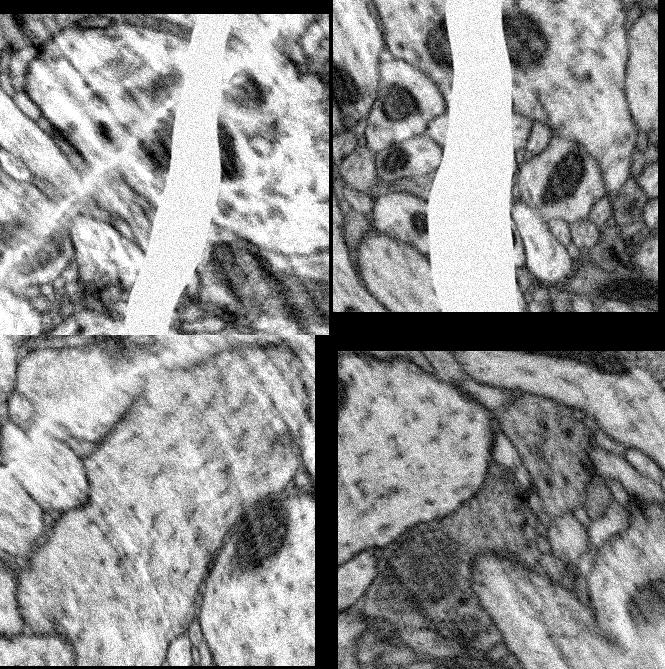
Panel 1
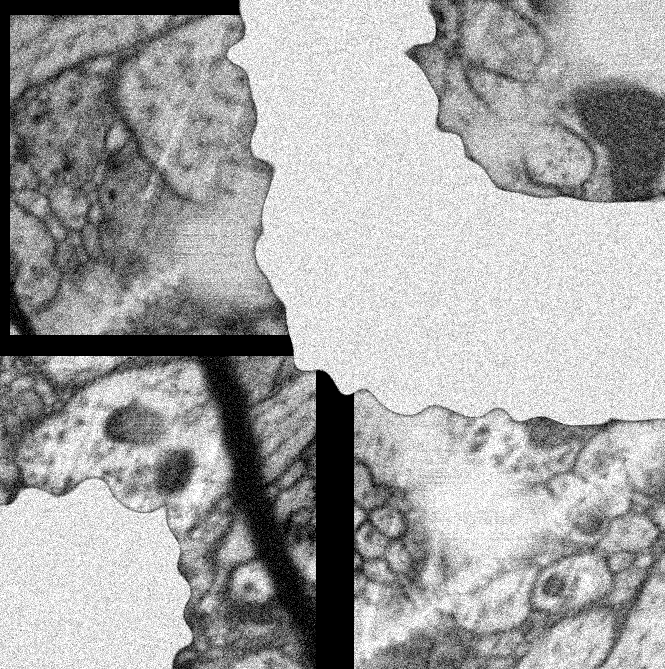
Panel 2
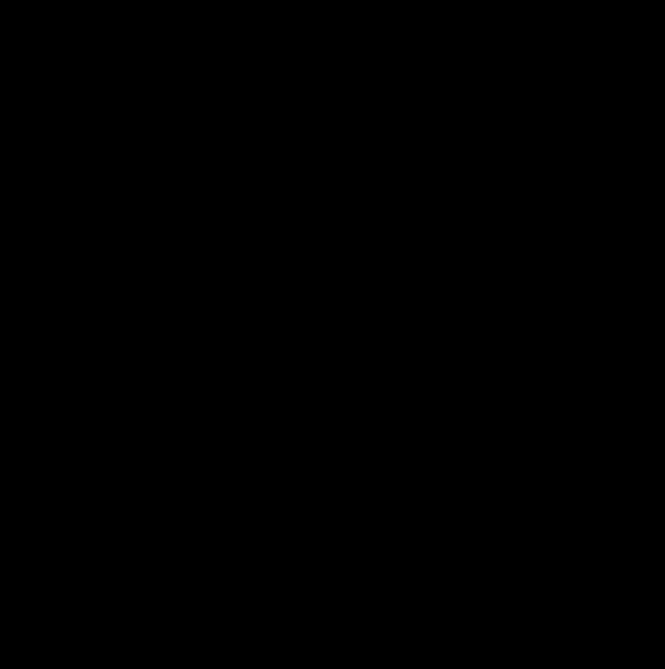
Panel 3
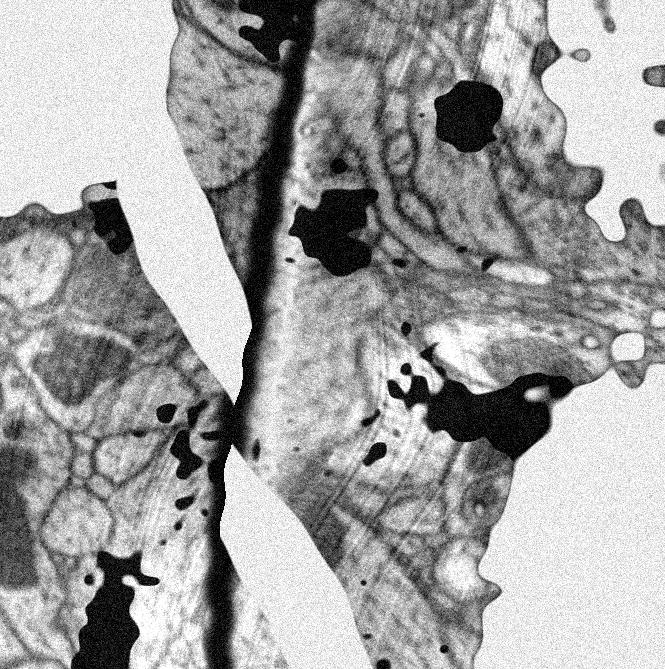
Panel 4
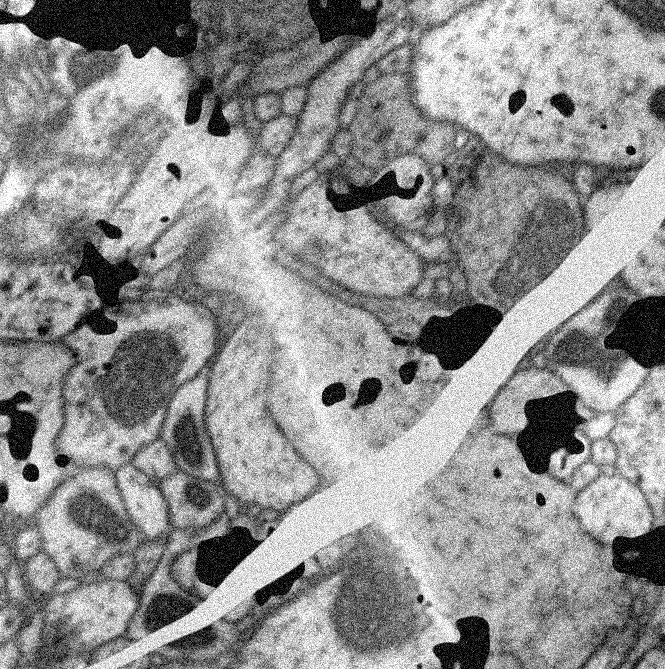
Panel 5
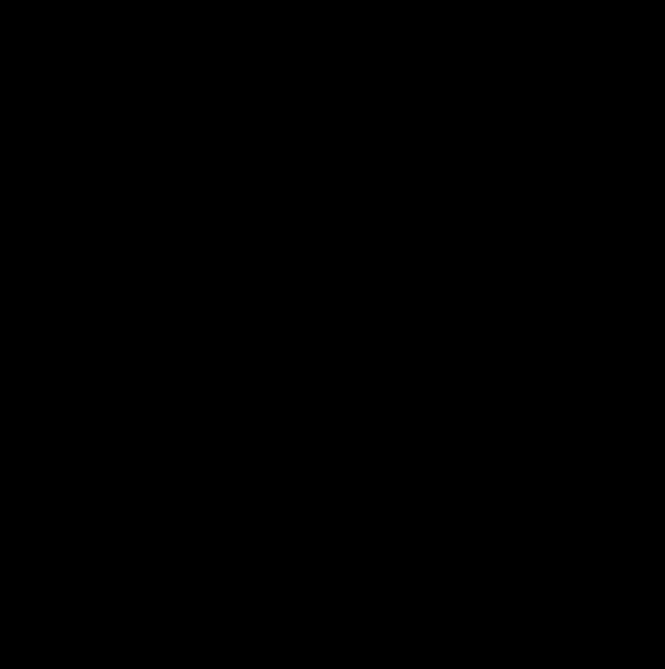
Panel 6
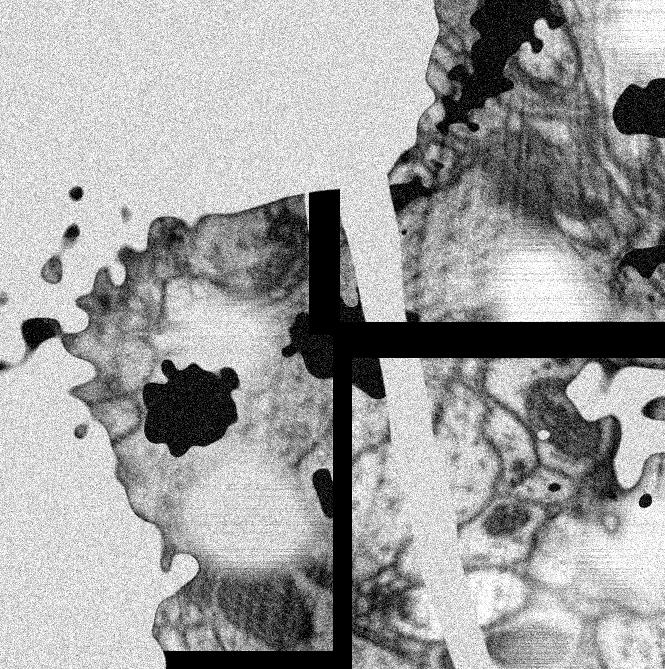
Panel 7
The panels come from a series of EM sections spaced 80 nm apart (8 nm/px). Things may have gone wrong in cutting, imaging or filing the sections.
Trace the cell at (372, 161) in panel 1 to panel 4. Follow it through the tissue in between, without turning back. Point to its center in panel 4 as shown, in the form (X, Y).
(418, 516)

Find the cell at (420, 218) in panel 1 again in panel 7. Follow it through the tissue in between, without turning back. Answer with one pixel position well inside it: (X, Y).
(486, 597)

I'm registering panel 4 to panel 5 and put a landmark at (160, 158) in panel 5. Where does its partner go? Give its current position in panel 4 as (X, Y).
(483, 170)

